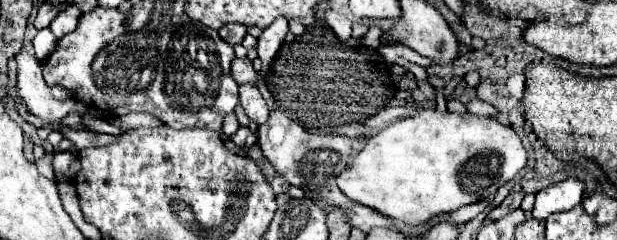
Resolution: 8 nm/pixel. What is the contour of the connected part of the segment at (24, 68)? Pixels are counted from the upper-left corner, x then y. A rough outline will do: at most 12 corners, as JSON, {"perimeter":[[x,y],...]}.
{"perimeter":[[26,49],[16,55],[24,109],[58,123],[74,99],[52,97],[40,61]]}

